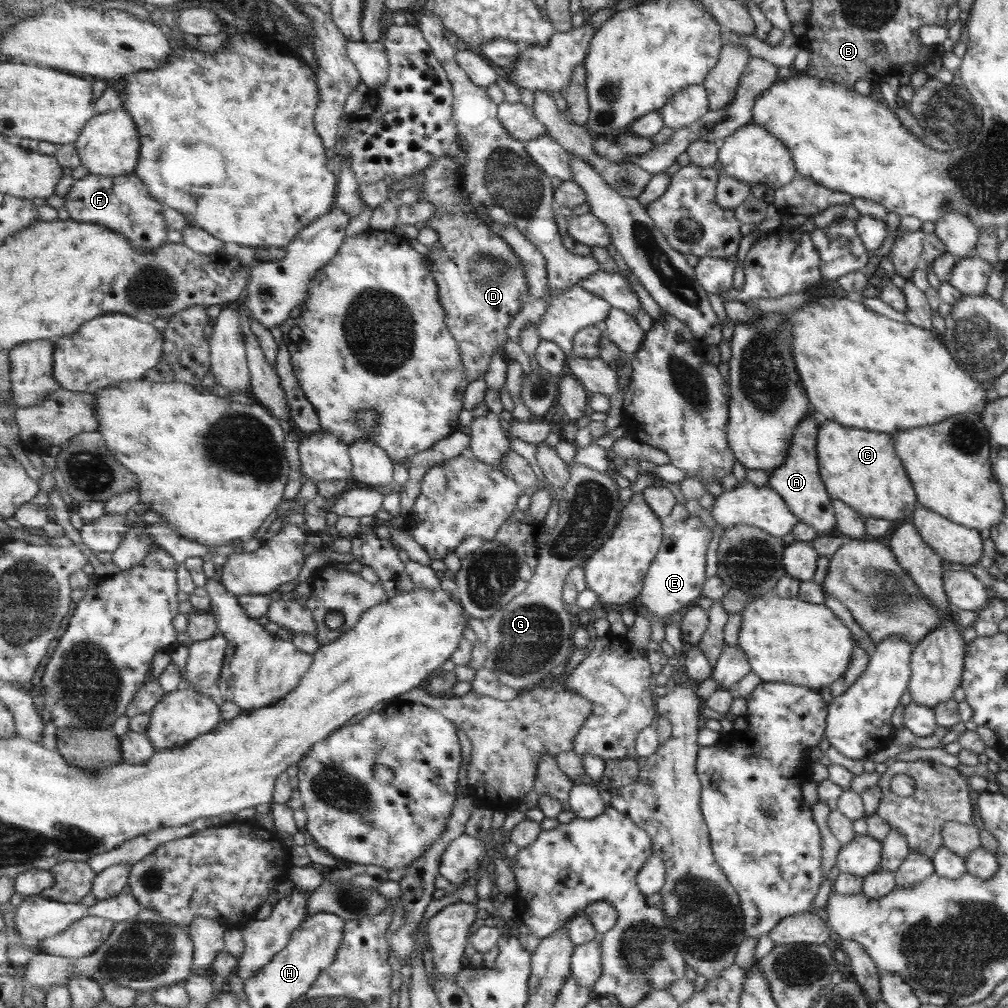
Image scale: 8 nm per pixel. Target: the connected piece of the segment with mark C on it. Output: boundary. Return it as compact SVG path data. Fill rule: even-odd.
M825 420L818 424L816 438L818 473L831 498L845 502L849 508L863 514L863 519L881 518L898 523L911 517L917 506L915 494L887 434L839 426L837 422Z

